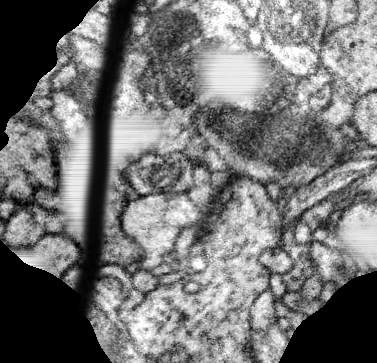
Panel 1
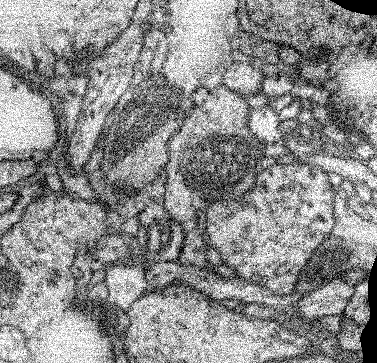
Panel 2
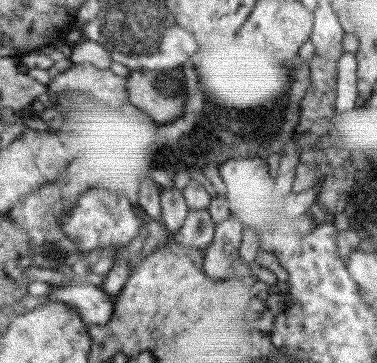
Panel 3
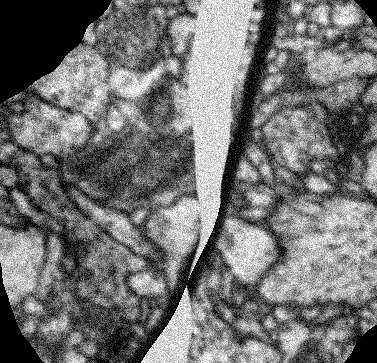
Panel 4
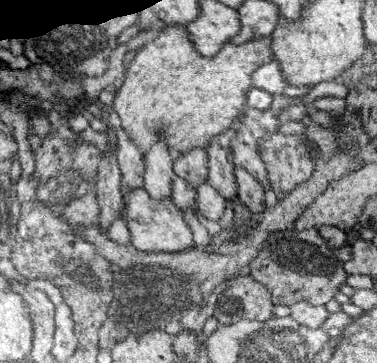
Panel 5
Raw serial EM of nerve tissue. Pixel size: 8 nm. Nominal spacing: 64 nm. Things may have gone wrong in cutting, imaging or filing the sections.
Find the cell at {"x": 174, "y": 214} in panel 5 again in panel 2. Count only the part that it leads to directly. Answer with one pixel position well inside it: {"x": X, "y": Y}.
{"x": 25, "y": 283}

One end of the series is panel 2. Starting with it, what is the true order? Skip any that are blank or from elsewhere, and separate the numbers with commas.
2, 1, 4, 3, 5

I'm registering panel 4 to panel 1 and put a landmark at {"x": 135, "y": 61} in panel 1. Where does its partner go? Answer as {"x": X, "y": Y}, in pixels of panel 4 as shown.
{"x": 268, "y": 98}

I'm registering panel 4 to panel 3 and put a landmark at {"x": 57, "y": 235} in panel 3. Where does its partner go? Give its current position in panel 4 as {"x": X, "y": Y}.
{"x": 328, "y": 119}

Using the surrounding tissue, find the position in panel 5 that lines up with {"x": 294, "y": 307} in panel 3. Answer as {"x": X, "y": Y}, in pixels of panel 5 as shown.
{"x": 75, "y": 103}

